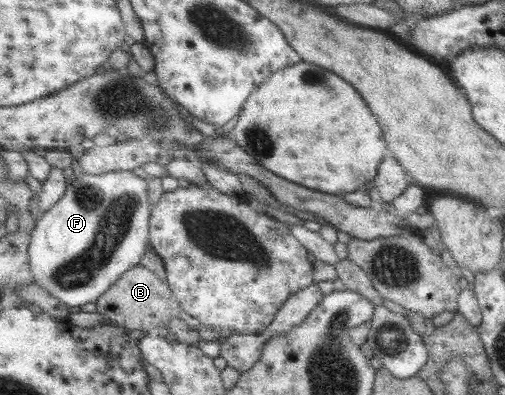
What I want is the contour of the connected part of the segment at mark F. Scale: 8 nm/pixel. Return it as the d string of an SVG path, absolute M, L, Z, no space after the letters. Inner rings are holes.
M129 171L82 174L73 177L65 195L36 221L29 255L34 281L69 307L96 302L125 272L140 263L147 250L148 223L152 204L148 196L148 180Z

